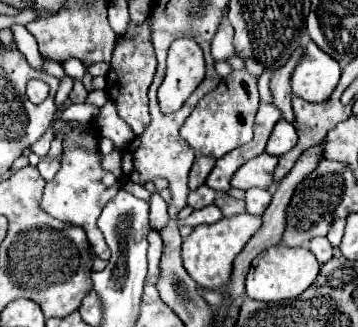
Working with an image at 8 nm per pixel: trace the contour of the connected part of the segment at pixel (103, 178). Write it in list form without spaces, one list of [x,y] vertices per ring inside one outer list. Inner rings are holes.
[[[66,123],[62,129],[56,131],[56,135],[62,135],[62,147],[64,155],[60,161],[60,169],[52,181],[46,183],[44,187],[44,197],[42,197],[42,207],[46,213],[50,213],[54,219],[78,225],[86,231],[86,237],[90,241],[90,247],[94,249],[94,255],[100,259],[110,257],[110,249],[96,227],[96,219],[102,213],[102,207],[118,193],[120,181],[102,167],[102,153],[98,151],[100,137],[88,137],[80,135],[76,131],[74,123]]]

